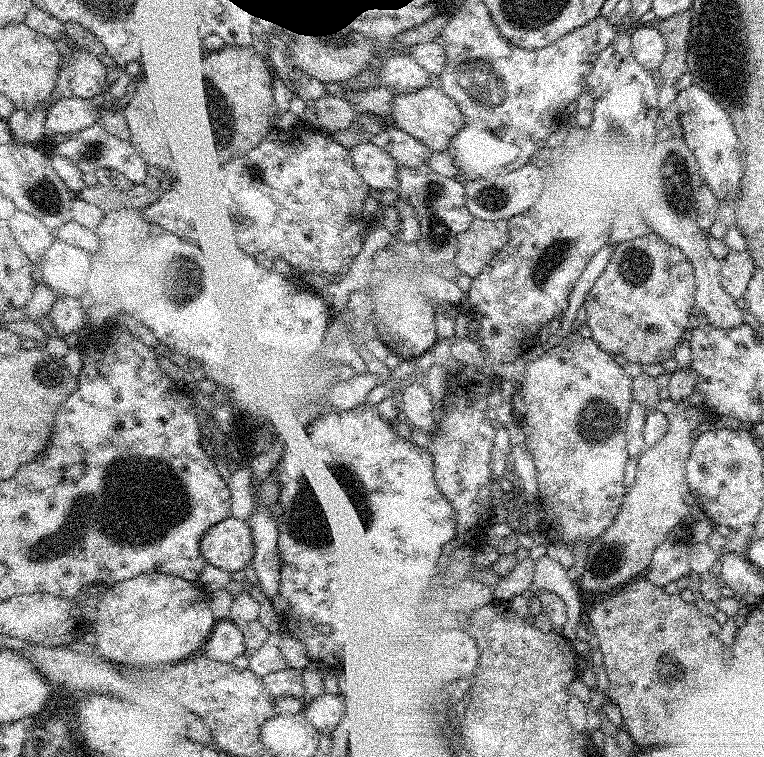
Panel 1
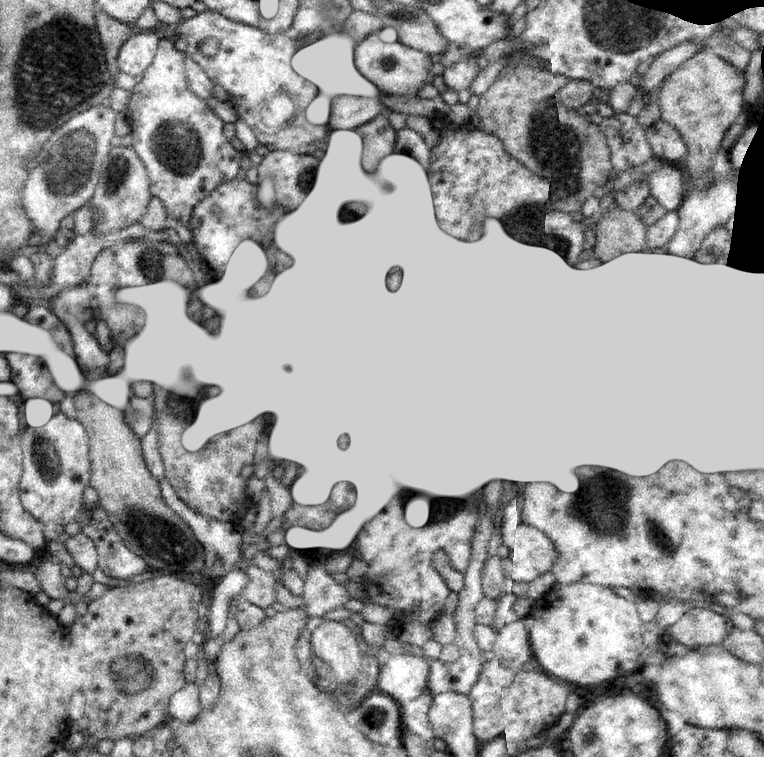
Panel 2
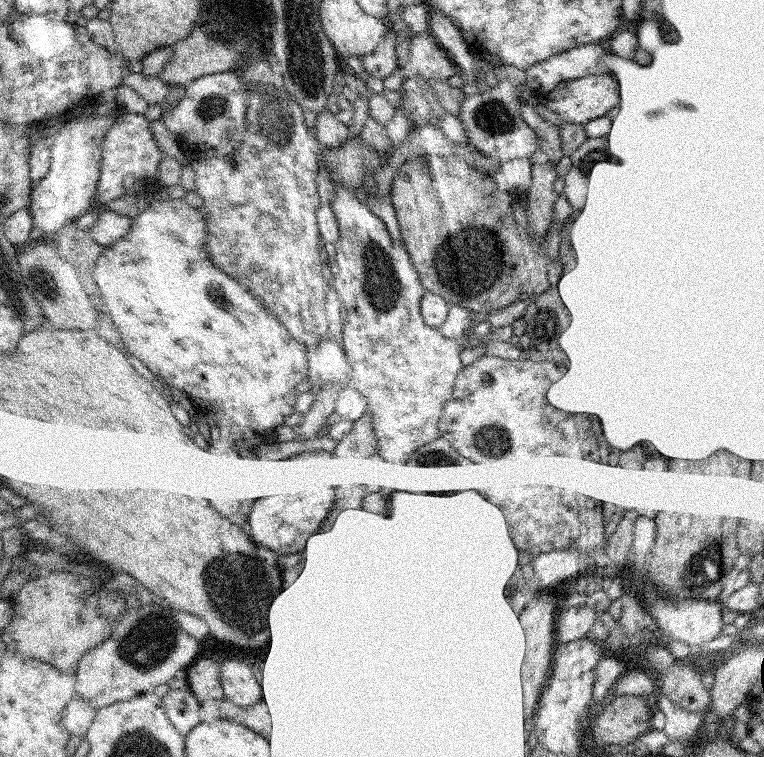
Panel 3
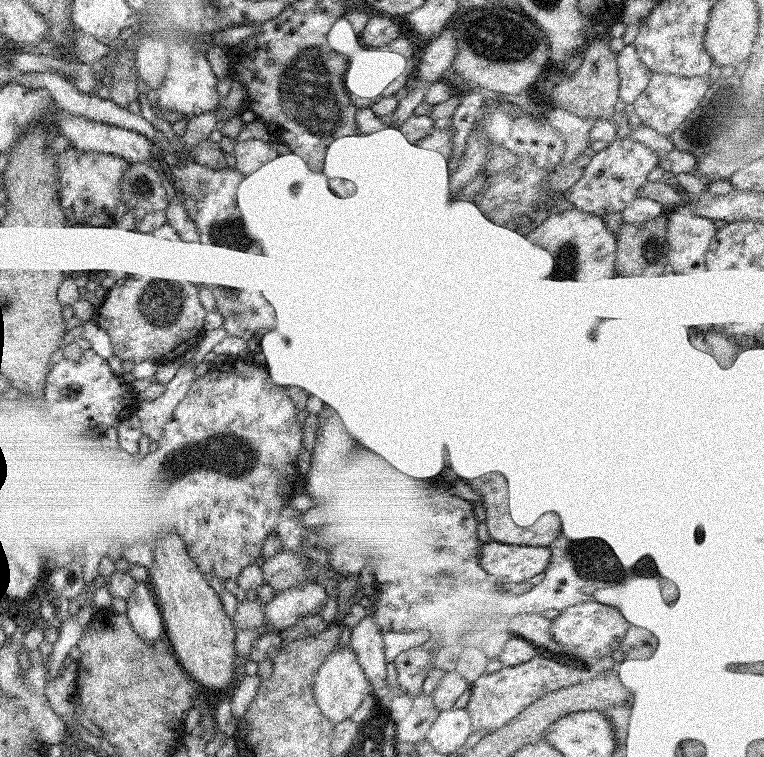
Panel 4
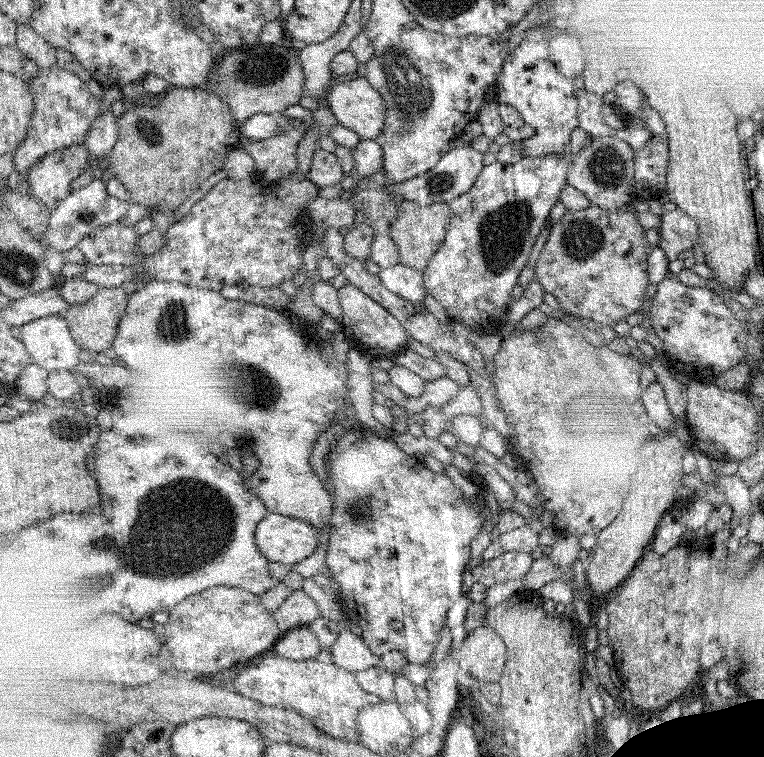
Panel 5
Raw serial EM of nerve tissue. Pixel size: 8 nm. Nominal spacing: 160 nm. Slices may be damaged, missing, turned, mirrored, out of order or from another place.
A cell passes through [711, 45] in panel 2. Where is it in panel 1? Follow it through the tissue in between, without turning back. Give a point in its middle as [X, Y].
[10, 6]

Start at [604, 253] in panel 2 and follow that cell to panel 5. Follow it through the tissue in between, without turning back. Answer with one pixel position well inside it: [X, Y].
[95, 323]

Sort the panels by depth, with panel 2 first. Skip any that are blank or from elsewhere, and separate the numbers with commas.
2, 1, 5, 4, 3

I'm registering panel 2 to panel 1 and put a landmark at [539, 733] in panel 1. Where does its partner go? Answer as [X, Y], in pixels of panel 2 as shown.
[251, 724]

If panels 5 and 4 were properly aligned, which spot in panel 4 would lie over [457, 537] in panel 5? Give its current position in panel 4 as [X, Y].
[364, 564]

